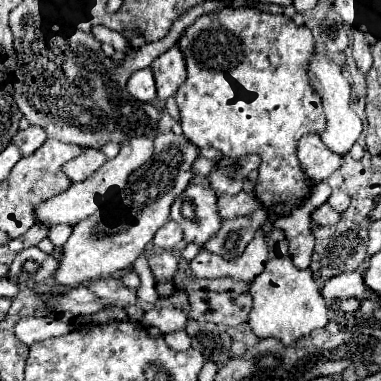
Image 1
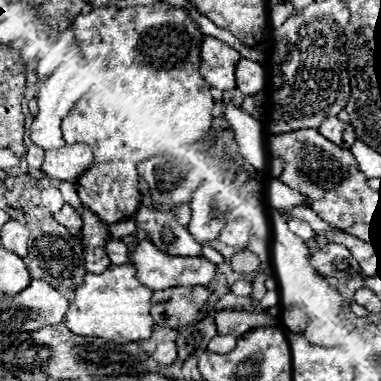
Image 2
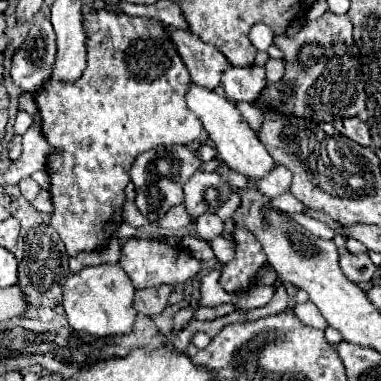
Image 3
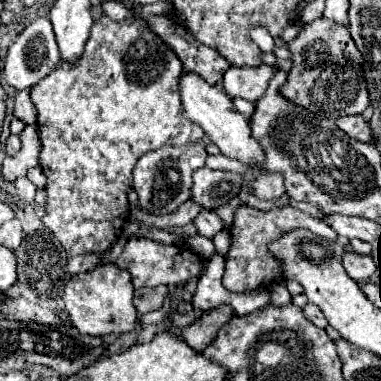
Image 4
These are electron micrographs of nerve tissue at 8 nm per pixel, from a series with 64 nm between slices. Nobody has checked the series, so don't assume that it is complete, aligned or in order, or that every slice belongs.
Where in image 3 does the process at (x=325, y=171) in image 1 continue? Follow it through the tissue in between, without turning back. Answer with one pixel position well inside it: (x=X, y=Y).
(x=35, y=153)

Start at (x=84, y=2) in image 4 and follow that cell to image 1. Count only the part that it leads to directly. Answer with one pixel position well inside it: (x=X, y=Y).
(x=342, y=129)

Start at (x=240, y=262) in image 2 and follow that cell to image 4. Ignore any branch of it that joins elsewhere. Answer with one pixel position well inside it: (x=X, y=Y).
(x=223, y=242)

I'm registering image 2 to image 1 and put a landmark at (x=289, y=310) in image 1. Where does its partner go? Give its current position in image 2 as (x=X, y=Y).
(x=106, y=314)

